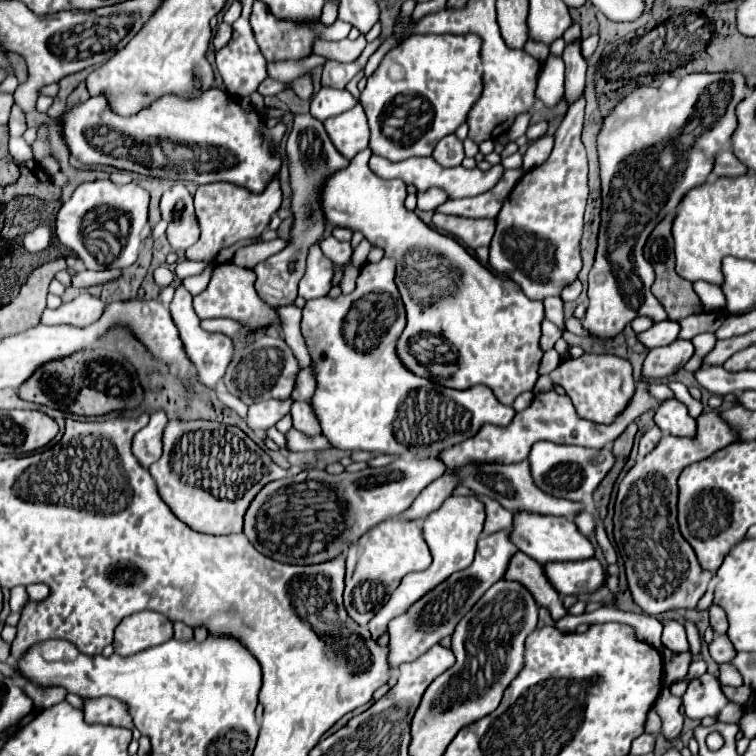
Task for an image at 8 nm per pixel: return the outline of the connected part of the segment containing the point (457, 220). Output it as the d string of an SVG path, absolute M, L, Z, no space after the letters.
M436 212L432 218L432 224L438 230L444 230L458 240L462 240L468 248L476 250L480 246L490 246L496 222L494 220L474 220L474 218L462 218L462 216L448 216Z

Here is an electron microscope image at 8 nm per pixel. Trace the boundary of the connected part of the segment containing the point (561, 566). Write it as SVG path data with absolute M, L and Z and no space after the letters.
M596 558L590 562L554 562L546 564L544 570L560 596L592 594L606 584L606 572Z

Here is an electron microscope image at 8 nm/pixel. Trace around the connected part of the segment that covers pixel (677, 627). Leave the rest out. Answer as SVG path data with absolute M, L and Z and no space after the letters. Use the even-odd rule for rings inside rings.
M670 620L664 624L664 632L662 632L662 644L672 650L672 652L686 652L690 650L690 644L686 640L684 634L684 626L676 620Z

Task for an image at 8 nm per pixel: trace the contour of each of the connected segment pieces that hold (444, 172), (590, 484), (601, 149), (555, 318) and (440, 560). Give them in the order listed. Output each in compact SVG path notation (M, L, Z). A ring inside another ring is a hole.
M372 156L372 158L370 158L370 170L372 170L374 174L378 174L380 178L400 178L400 180L404 180L406 184L416 186L418 192L430 190L430 188L442 188L442 190L448 194L450 200L468 198L468 196L478 196L478 194L490 190L490 188L498 182L498 178L502 176L502 172L504 172L502 164L492 166L492 168L486 170L486 172L482 172L482 170L478 170L478 168L466 170L466 168L462 168L462 166L458 166L458 168L442 168L432 156L430 156L430 158L408 158L408 160L404 160L404 162L390 162L390 160L386 160L386 158Z
M536 442L528 458L532 468L532 478L540 490L546 490L548 494L554 494L558 498L570 498L576 502L590 502L592 492L610 472L610 468L614 466L614 460L616 458L608 448L594 452L584 446L566 446L566 444L552 444L552 442Z
M688 74L680 80L676 92L662 92L660 88L654 88L654 86L640 86L636 90L632 90L628 96L624 96L612 110L610 114L602 120L602 128L600 128L600 134L598 134L598 160L600 160L600 182L602 182L602 222L600 222L600 232L598 232L598 248L596 248L596 258L594 258L594 266L588 274L588 310L586 310L586 316L584 316L584 326L586 330L596 336L596 338L614 338L616 334L620 334L624 330L626 324L630 324L638 314L666 314L660 306L660 302L652 296L650 292L650 286L654 284L654 268L650 266L650 262L646 262L644 258L644 244L648 240L648 236L652 234L654 226L666 218L670 212L674 212L682 198L688 194L688 190L696 188L696 186L702 186L708 178L708 174L712 172L714 168L714 158L718 152L722 152L726 148L726 144L732 140L732 134L738 126L738 120L736 120L736 106L744 100L746 96L746 84L744 84L744 76L742 74ZM642 152L650 152L652 154L652 160L648 164L648 160L644 158L632 158L632 156L638 156Z
M546 298L544 300L544 308L546 308L546 318L550 322L554 322L560 332L566 332L566 326L564 326L564 304L560 298Z
M450 496L450 498L446 498L444 506L434 510L424 520L422 532L424 532L424 540L426 540L430 554L432 554L432 564L424 572L414 572L414 574L408 574L402 578L400 586L394 590L394 594L390 596L386 606L382 606L382 610L378 610L378 614L368 624L372 640L378 640L382 634L386 634L390 618L406 614L406 610L414 602L418 602L422 596L426 596L432 588L442 584L454 572L460 572L466 566L470 566L470 562L474 560L476 542L478 542L478 536L482 532L482 524L484 524L484 506L480 500L476 500L472 496Z

